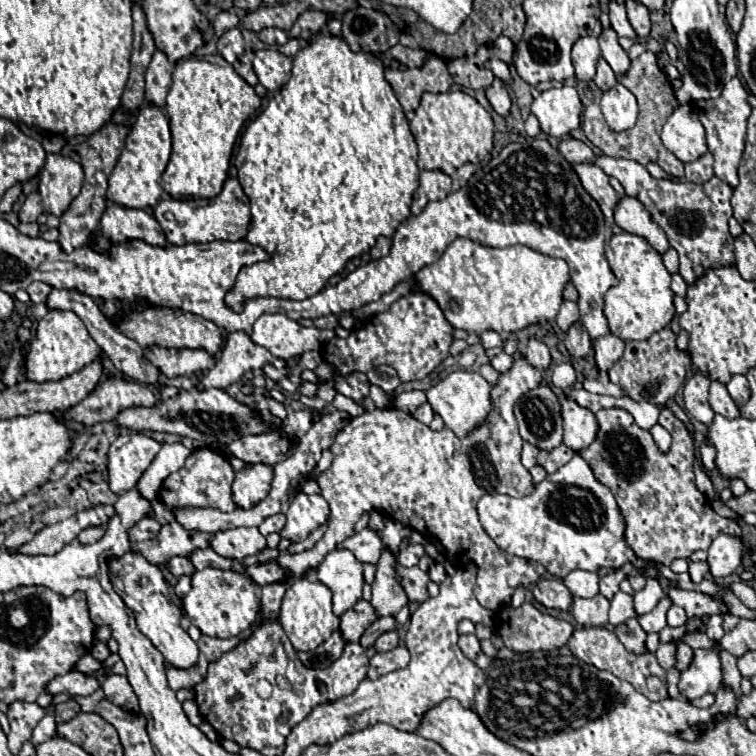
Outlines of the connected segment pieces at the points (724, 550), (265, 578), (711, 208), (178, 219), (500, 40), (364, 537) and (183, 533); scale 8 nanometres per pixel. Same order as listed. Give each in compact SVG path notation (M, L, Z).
M721 533L707 551L707 563L711 567L713 577L733 575L741 567L741 559L745 555L743 539Z
M255 563L255 565L247 567L247 573L257 585L275 583L285 577L285 571L277 563Z
M597 155L595 163L607 175L619 179L625 193L637 197L651 213L651 217L659 223L659 227L669 239L669 245L679 253L679 273L687 283L693 283L707 269L717 269L735 263L731 233L727 225L729 217L733 216L729 203L733 189L725 181L713 177L699 185L689 181L681 183L669 179L653 179L641 163L631 159L613 159L607 155Z
M227 179L223 191L213 199L161 199L153 211L155 219L163 227L167 241L171 245L187 245L187 243L211 243L217 239L223 241L241 241L247 237L249 223L251 223L251 209L249 197L237 179Z
M497 37L497 41L493 43L493 53L505 63L511 63L513 51L515 51L515 45L513 41L509 41L509 37Z
M365 527L363 531L345 539L339 547L349 549L361 563L371 563L371 565L375 565L379 561L381 549L383 549L379 533L375 529L369 529L369 527Z
M167 523L161 527L161 533L151 539L151 541L141 541L141 543L131 543L131 549L135 553L141 553L149 563L153 565L163 565L167 559L175 555L189 555L195 549L209 547L211 533L201 533L201 531L187 531L179 523Z

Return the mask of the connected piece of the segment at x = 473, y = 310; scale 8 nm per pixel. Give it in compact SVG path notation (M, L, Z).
M455 239L437 263L423 267L413 277L411 291L433 297L455 329L477 335L489 329L513 333L527 325L555 319L567 281L569 269L563 259L547 257L525 245L493 249L469 239Z

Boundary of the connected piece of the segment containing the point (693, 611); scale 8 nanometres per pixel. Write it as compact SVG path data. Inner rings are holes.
M657 577L663 593L673 601L673 605L679 605L685 609L687 617L703 617L703 615L715 615L715 613L727 613L727 607L723 603L717 603L711 595L703 595L703 593L695 593L695 591L683 591L679 587L673 587L669 583L669 579L665 577Z

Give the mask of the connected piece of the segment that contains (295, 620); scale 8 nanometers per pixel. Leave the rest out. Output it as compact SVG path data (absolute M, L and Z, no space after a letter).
M307 577L297 579L285 593L281 613L279 613L279 623L285 629L291 645L297 651L313 651L319 647L325 639L331 637L333 631L339 629L339 617L333 615L331 609L331 593L329 587L321 585L319 581L309 581Z

